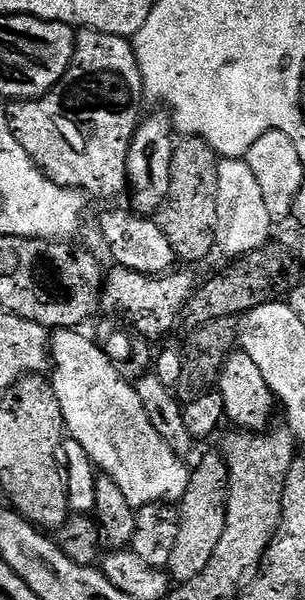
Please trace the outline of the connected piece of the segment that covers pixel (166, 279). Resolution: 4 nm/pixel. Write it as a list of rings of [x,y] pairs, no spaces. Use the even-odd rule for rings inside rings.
[[[113,266],[108,269],[105,283],[101,286],[100,311],[114,312],[126,316],[134,324],[136,331],[150,342],[165,336],[182,317],[189,300],[193,297],[199,280],[189,272],[166,271],[164,274],[136,272],[130,268]]]

